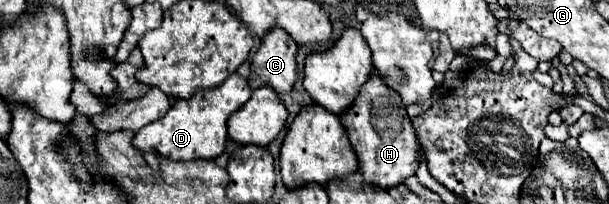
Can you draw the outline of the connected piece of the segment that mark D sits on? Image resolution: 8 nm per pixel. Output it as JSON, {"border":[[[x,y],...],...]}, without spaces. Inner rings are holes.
{"border":[[[230,74],[220,86],[216,86],[216,90],[210,92],[196,92],[192,94],[192,98],[184,100],[176,100],[170,110],[156,122],[146,124],[144,128],[140,128],[134,136],[134,144],[138,150],[142,150],[146,154],[146,162],[156,170],[158,166],[158,154],[170,160],[196,160],[196,158],[216,158],[218,154],[222,154],[224,144],[228,140],[228,132],[226,132],[226,120],[228,116],[238,110],[242,104],[248,102],[252,90],[246,82],[246,78],[242,78],[240,74]],[[208,94],[216,94],[214,100],[208,100]]]}

